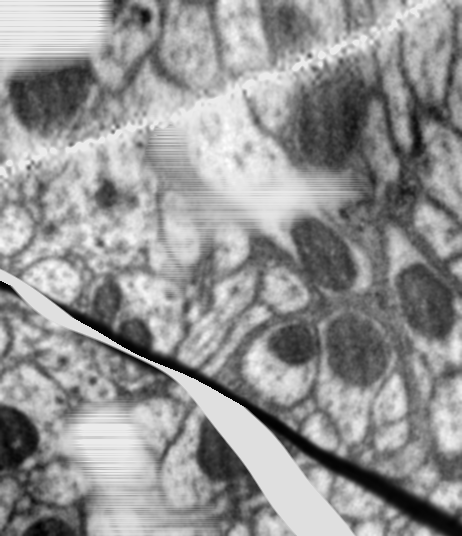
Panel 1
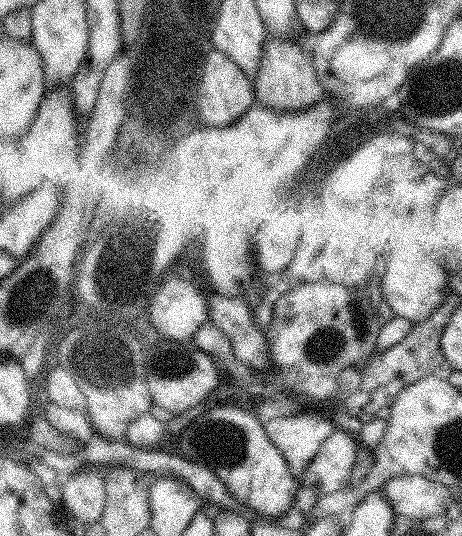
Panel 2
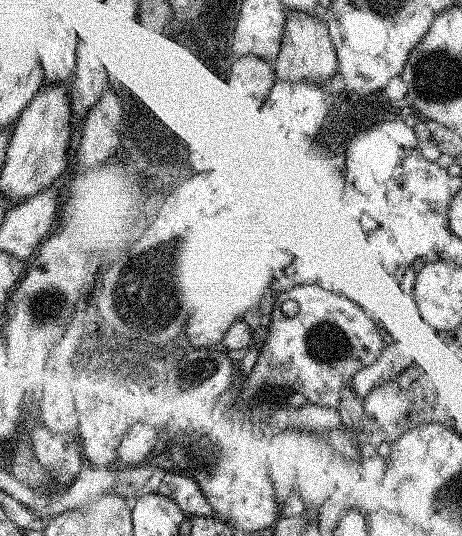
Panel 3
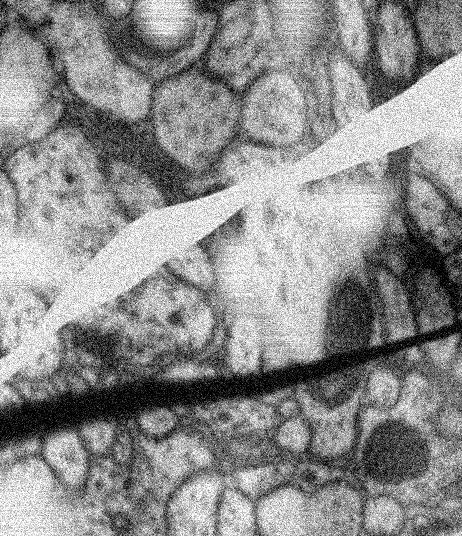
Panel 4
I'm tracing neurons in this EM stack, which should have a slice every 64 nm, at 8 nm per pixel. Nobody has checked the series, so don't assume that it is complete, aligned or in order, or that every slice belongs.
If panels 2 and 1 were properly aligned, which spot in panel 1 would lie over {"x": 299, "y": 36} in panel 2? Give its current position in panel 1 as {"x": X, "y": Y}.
{"x": 176, "y": 8}

